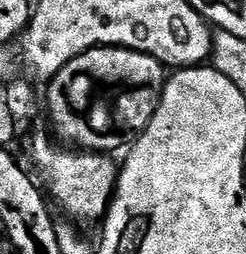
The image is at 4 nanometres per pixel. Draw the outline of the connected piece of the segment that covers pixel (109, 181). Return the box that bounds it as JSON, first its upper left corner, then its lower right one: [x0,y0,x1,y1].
[36,135,118,225]

